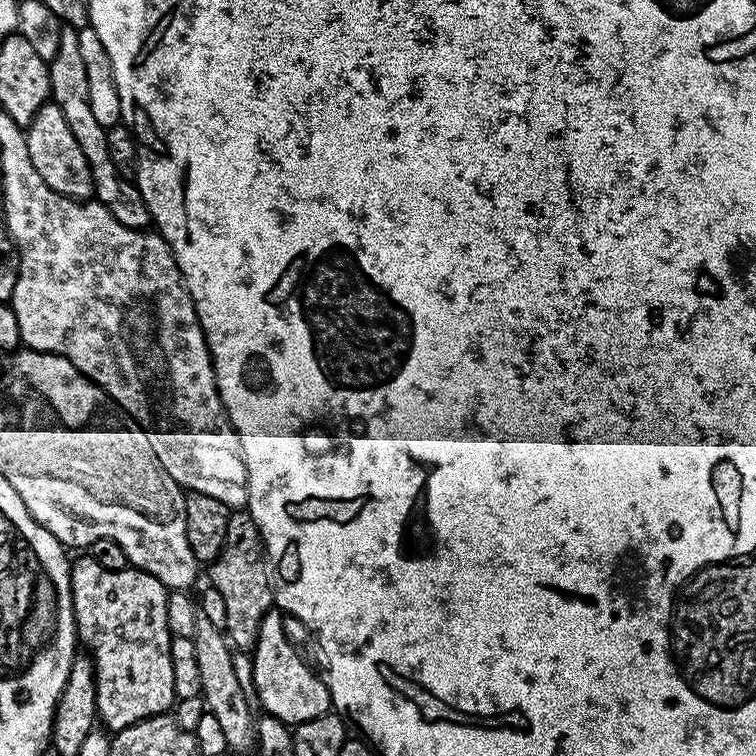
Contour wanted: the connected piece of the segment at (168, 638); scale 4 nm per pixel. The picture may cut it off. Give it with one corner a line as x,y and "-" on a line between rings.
91,558
75,561
70,571
76,634
96,665
99,723
115,734
134,722
165,715
177,701
170,662
173,635
166,614
169,589
139,568
106,570

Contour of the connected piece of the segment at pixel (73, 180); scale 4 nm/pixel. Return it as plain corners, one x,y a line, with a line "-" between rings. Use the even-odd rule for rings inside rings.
54,103
43,104
34,114
26,129
30,162
34,162
34,170
42,174
42,182
50,186
50,190
58,190
58,194
68,196
72,200
87,201
93,195
90,166
86,166
86,157
82,154
77,140
62,110

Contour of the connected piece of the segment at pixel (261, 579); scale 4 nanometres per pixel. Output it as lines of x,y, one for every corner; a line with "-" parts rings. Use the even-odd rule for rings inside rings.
246,510
231,513
226,522
226,542
218,558
207,565
207,583
218,594
226,605
226,633
233,649
251,653
256,645
256,635
260,620
267,612
273,611
274,593
272,578
268,566
268,557
264,555
264,539
260,536
254,518

